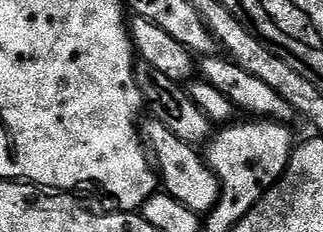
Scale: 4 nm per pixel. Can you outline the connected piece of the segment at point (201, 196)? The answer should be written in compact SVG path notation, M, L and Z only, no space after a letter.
M153 118L147 119L144 124L144 140L152 153L153 163L160 177L161 187L172 198L184 202L188 210L199 214L209 214L218 204L218 199L222 196L222 187L218 181L218 176L206 163L203 153L193 144L185 144L164 122Z

